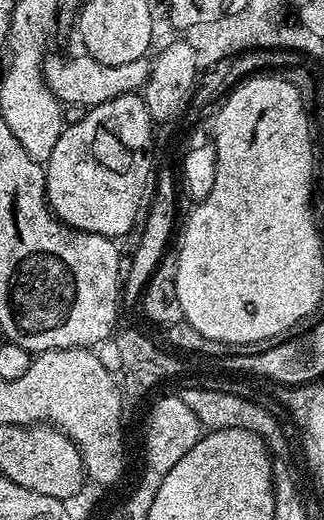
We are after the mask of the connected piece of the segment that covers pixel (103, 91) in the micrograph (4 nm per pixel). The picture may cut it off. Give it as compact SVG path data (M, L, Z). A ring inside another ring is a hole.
M78 52L74 58L65 54L50 53L41 63L41 74L45 83L51 88L58 102L62 104L79 104L83 107L98 106L107 100L113 100L120 94L135 94L144 87L149 78L148 57L131 60L131 64L99 64L99 60L89 57L84 52Z

